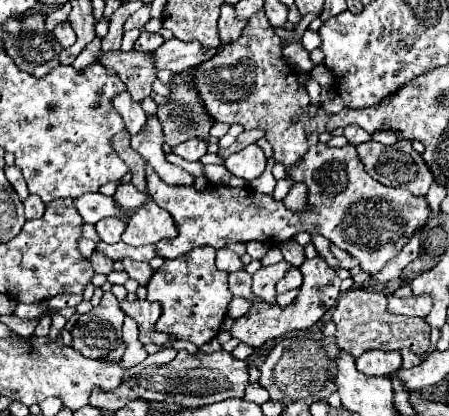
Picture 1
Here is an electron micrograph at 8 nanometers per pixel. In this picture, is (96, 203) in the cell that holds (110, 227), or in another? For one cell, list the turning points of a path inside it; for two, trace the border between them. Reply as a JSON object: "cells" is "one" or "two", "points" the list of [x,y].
{"cells":"two","points":[[95,226],[96,223],[98,223],[98,221],[101,221],[103,218],[106,217],[117,217],[118,219],[121,219],[124,223],[127,223]]}

